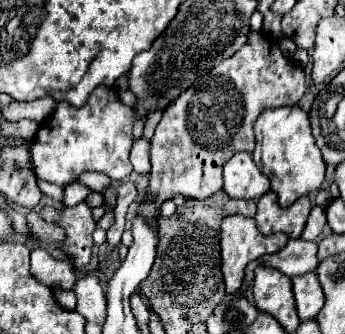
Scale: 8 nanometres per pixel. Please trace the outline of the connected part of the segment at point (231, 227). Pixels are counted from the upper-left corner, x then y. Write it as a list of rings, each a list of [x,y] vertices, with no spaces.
[[[226,216],[222,220],[222,234],[220,234],[220,248],[222,248],[222,274],[224,274],[224,284],[226,284],[226,292],[228,294],[236,294],[242,278],[244,278],[244,268],[248,266],[248,262],[256,260],[258,256],[270,254],[270,252],[278,252],[280,248],[286,246],[288,236],[286,234],[274,234],[274,236],[264,236],[252,218],[246,216]]]

